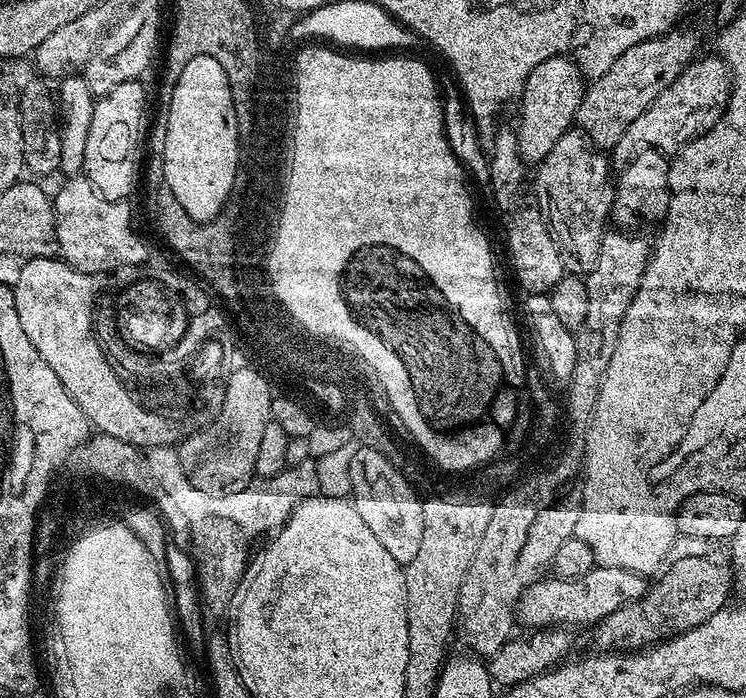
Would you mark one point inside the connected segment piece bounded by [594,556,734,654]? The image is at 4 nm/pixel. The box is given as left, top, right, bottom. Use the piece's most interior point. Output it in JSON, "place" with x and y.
{"place":[690,591]}

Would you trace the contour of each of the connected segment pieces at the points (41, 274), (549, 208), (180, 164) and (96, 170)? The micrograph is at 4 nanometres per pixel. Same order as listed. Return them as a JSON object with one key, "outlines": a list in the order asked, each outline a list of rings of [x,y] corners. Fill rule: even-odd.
{"outlines":[[[[56,256],[26,262],[14,285],[22,330],[26,330],[26,338],[34,342],[34,350],[58,374],[58,382],[66,386],[66,394],[78,402],[97,433],[120,438],[141,450],[151,450],[160,444],[159,434],[152,432],[153,413],[128,393],[92,333],[92,303],[96,300],[96,284],[92,280],[95,279],[89,273],[79,272]]],[[[579,130],[564,132],[562,138],[558,138],[554,150],[550,150],[550,154],[546,154],[546,158],[534,168],[536,172],[534,203],[540,209],[540,215],[548,228],[550,238],[567,257],[564,270],[568,274],[587,274],[590,270],[594,270],[594,262],[598,262],[598,250],[602,246],[602,238],[610,224],[612,199],[616,197],[614,172],[610,167],[609,157],[605,153],[603,156],[600,152],[592,152],[588,140],[589,137]]],[[[206,56],[191,59],[178,77],[166,111],[169,121],[166,127],[166,142],[162,149],[163,187],[170,189],[192,220],[207,224],[222,211],[226,193],[234,186],[235,170],[239,160],[239,126],[236,121],[235,104],[232,101],[230,82],[227,81],[221,63]]],[[[140,80],[122,82],[122,86],[114,86],[110,94],[99,97],[94,106],[94,118],[90,118],[90,134],[86,138],[86,154],[84,155],[83,175],[94,186],[98,194],[108,200],[121,198],[126,191],[133,189],[138,180],[138,160],[146,152],[146,128],[144,124],[144,88]]]]}

